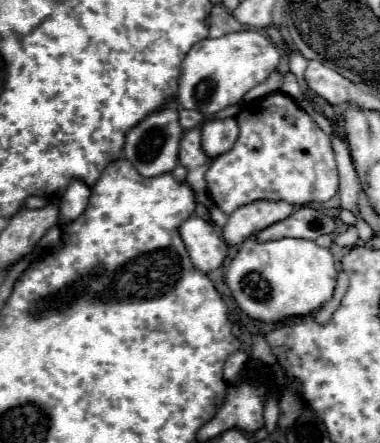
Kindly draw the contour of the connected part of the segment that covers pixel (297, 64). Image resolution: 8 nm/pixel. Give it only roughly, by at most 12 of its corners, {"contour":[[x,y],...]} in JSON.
{"contour":[[292,53],[290,71],[304,83],[304,71],[308,67],[302,55]]}

